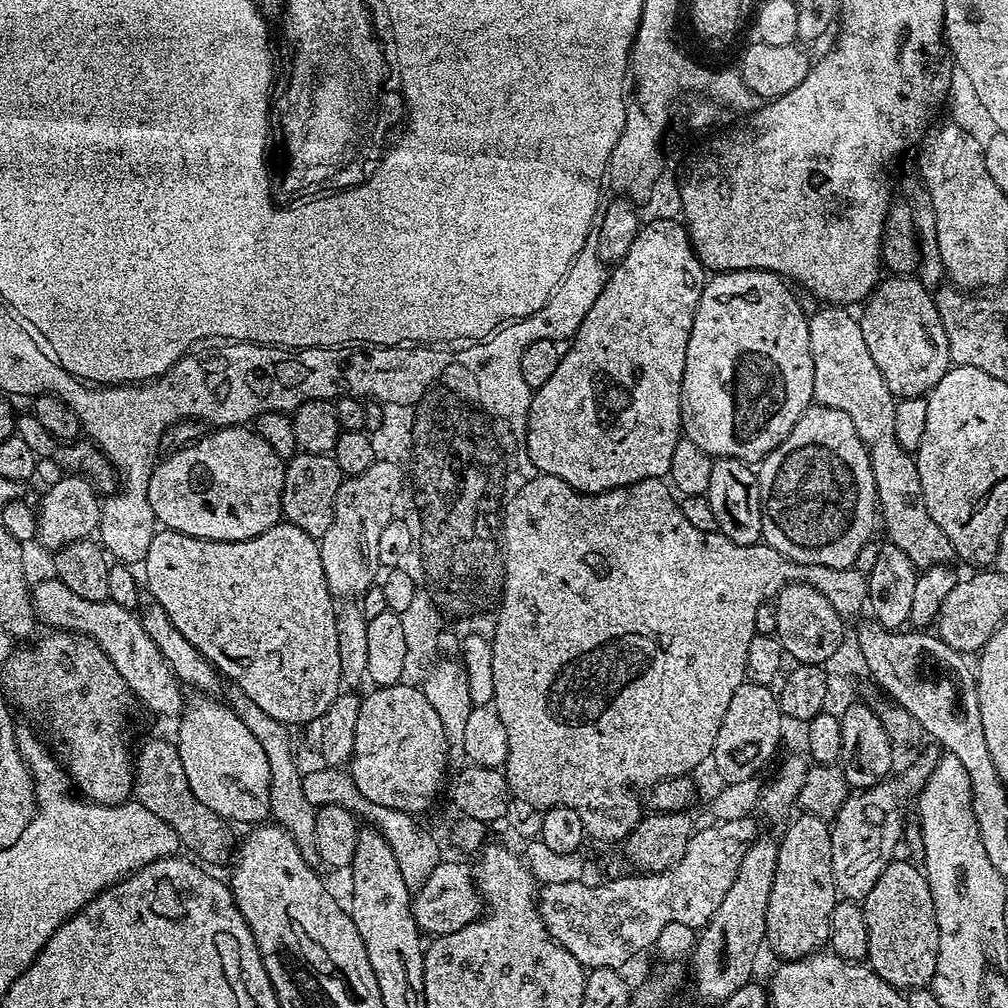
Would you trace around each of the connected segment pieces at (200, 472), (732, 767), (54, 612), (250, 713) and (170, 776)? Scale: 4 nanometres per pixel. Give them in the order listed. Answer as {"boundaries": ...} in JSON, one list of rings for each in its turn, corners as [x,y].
{"boundaries":[[[[229,426],[226,428],[216,428],[209,436],[204,436],[201,440],[196,440],[193,444],[188,444],[185,448],[180,448],[177,452],[172,452],[168,457],[157,463],[150,474],[148,483],[148,507],[151,515],[161,520],[165,529],[181,532],[187,536],[197,536],[203,540],[249,540],[266,530],[270,530],[275,524],[281,523],[282,513],[280,511],[280,499],[282,498],[282,486],[284,485],[284,465],[285,461],[281,460],[274,450],[270,450],[270,445],[266,443],[261,436],[248,426]]],[[[746,682],[738,686],[734,698],[730,698],[730,706],[726,706],[726,714],[722,714],[722,727],[718,730],[710,761],[725,785],[757,777],[776,752],[780,744],[782,713],[777,693],[772,691],[769,686]]],[[[57,578],[40,580],[37,584],[35,581],[30,588],[30,601],[37,621],[44,623],[45,620],[49,629],[90,637],[108,655],[110,662],[114,662],[118,674],[122,674],[126,686],[139,703],[141,700],[150,711],[160,716],[176,718],[183,713],[185,689],[161,654],[154,638],[142,630],[142,622],[133,609],[118,606],[109,599],[87,601],[74,594]]],[[[231,685],[229,689],[228,697],[226,697],[228,706],[238,714],[242,722],[249,727],[254,738],[261,743],[262,750],[265,751],[270,764],[270,814],[273,821],[290,833],[305,856],[313,857],[316,842],[316,809],[311,802],[307,801],[306,794],[303,793],[303,773],[301,769],[298,770],[292,754],[289,727],[266,714],[241,688]]],[[[171,739],[144,740],[140,749],[135,749],[132,791],[135,803],[146,806],[146,810],[166,821],[170,830],[178,834],[181,845],[185,849],[189,848],[197,861],[205,865],[220,864],[227,856],[233,855],[233,825],[214,814],[210,806],[202,806],[202,802],[194,798],[194,790],[190,790],[190,782],[186,782],[186,772],[182,770],[182,758],[178,758],[178,750]]]]}

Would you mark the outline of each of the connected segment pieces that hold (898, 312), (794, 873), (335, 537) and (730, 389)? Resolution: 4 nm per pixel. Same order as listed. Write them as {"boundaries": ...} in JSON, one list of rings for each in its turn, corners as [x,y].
{"boundaries":[[[[892,274],[881,279],[863,308],[864,313],[858,316],[862,338],[866,338],[870,358],[882,370],[882,378],[893,396],[900,400],[927,397],[950,367],[946,330],[942,330],[933,293],[911,275]]],[[[805,812],[799,815],[787,828],[783,838],[779,839],[778,864],[775,866],[774,885],[767,903],[765,941],[784,960],[803,960],[828,944],[830,922],[838,902],[836,879],[832,874],[831,827],[823,817]]],[[[377,460],[370,470],[362,470],[362,474],[349,476],[340,484],[338,498],[334,506],[334,522],[330,522],[330,530],[319,537],[322,554],[322,574],[326,574],[326,582],[333,597],[360,598],[373,587],[376,568],[381,567],[378,558],[378,542],[382,539],[382,530],[394,517],[396,495],[405,483],[406,477],[397,464]]],[[[747,268],[737,272],[721,272],[713,275],[705,283],[702,294],[698,298],[694,326],[690,330],[690,342],[686,346],[686,370],[680,383],[680,422],[686,439],[694,442],[694,446],[702,446],[702,450],[706,450],[708,456],[721,460],[743,460],[749,466],[755,465],[771,454],[787,438],[790,430],[794,430],[798,418],[802,418],[802,414],[813,403],[814,358],[810,354],[809,317],[806,312],[804,316],[795,294],[787,286],[789,287],[774,272],[766,272],[762,268]]]]}

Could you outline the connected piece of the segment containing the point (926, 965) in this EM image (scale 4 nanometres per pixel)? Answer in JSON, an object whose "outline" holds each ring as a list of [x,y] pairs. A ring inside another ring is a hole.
{"outline":[[[900,858],[893,859],[883,870],[878,882],[874,882],[874,890],[866,894],[862,901],[866,930],[870,934],[867,965],[881,976],[891,988],[911,990],[927,988],[934,978],[934,966],[938,966],[938,922],[934,910],[934,898],[930,894],[928,877],[919,867]]]}

